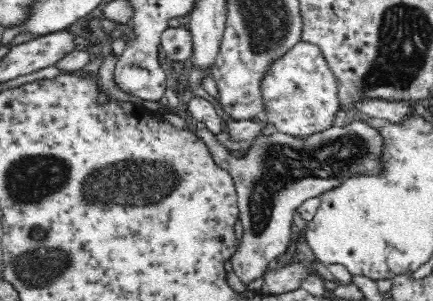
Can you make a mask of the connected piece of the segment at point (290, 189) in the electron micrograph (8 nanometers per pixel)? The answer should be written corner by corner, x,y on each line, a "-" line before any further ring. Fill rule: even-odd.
354,120
345,126
331,126
320,132
307,139
280,132
269,137
260,134
247,148
247,153
239,158
231,155
231,151
207,128
195,131
197,138
201,137
207,144
217,165
226,169
234,179
243,235
230,261
234,273
246,285
263,277
269,263
287,251
291,243
293,213
304,201
334,190
349,177
381,173
383,139
375,125

